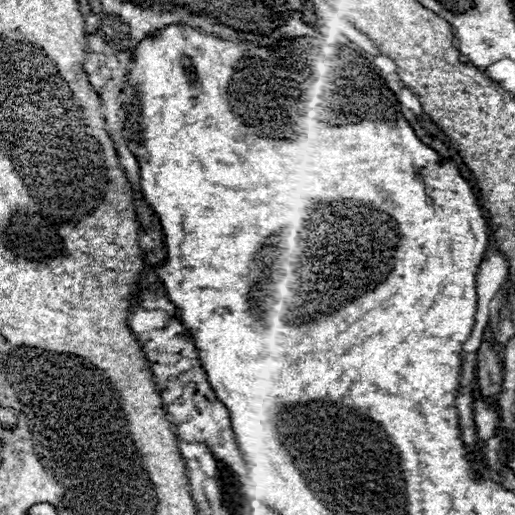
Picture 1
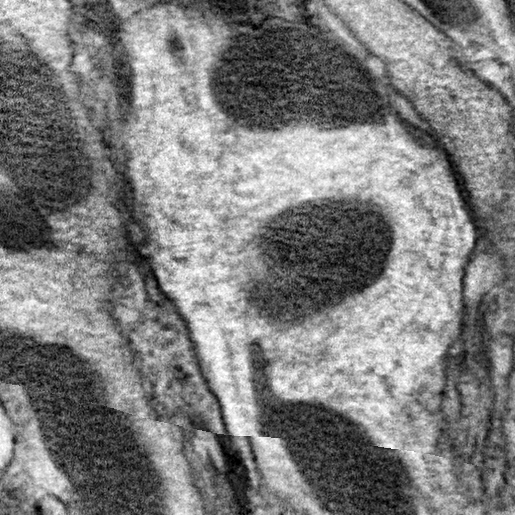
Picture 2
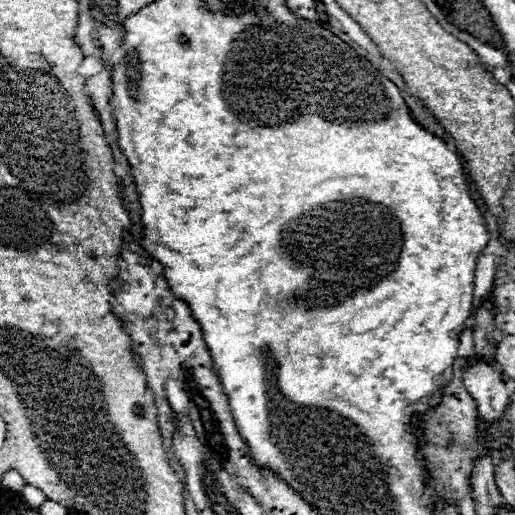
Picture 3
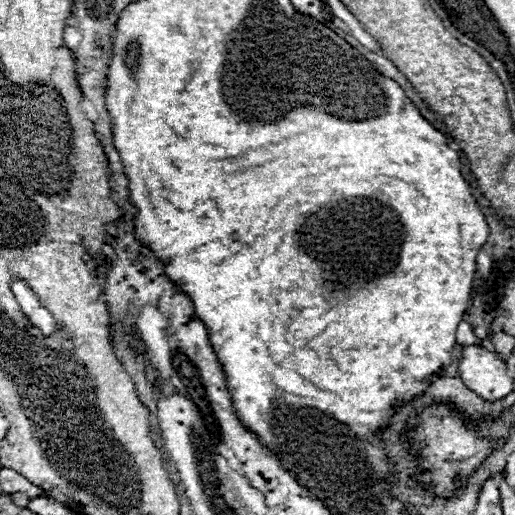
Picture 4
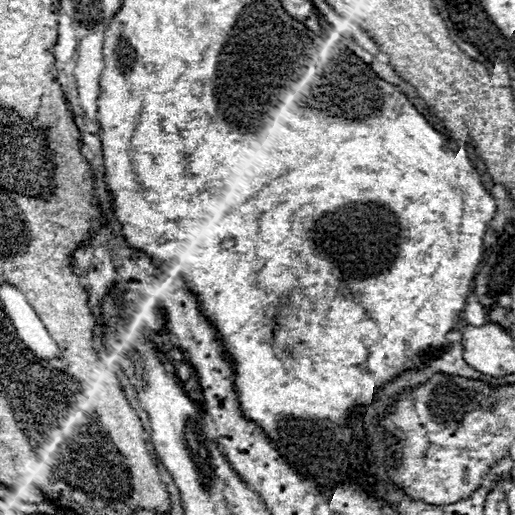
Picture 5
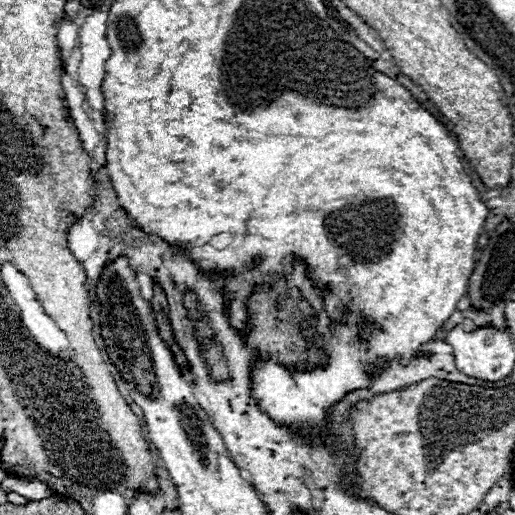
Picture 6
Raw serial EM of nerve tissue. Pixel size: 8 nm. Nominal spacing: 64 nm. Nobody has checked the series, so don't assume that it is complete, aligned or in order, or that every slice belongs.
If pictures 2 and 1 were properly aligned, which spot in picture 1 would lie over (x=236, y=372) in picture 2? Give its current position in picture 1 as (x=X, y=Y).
(x=248, y=381)

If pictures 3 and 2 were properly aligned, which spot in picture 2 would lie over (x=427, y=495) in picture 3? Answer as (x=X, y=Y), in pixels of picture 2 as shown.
(x=438, y=497)

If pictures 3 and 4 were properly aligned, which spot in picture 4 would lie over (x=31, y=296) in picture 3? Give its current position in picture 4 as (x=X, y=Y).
(x=31, y=296)

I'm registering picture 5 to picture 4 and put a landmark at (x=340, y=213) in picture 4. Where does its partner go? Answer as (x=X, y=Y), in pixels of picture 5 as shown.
(x=339, y=218)

